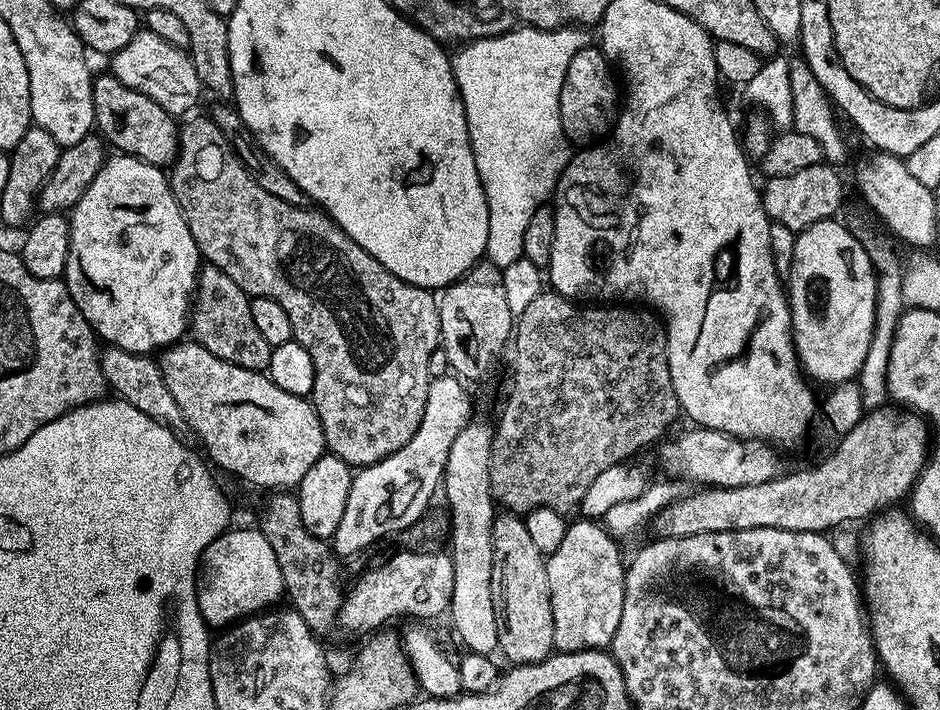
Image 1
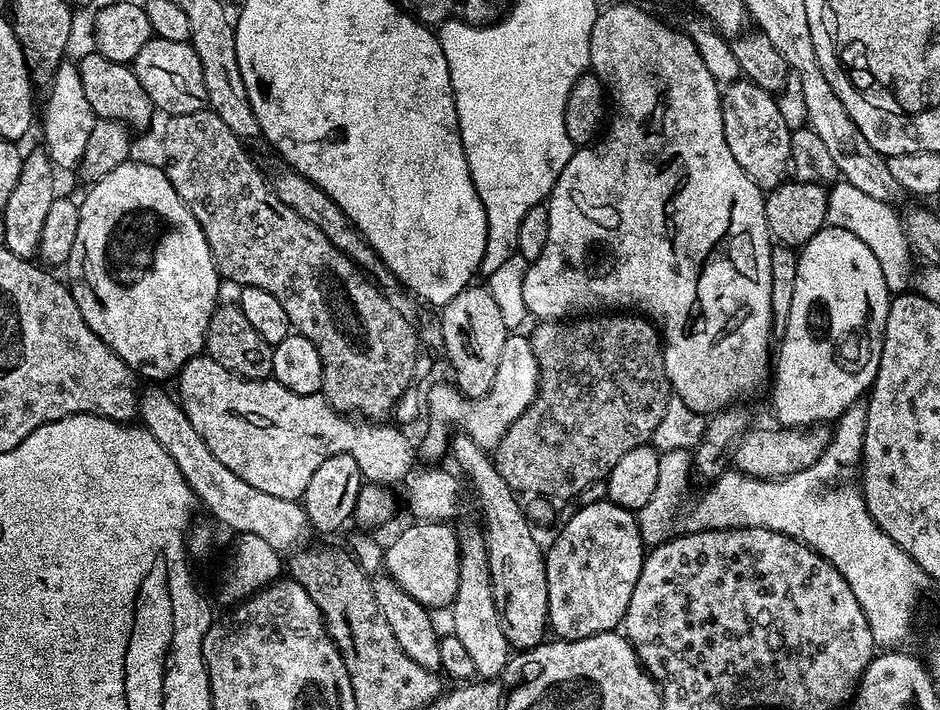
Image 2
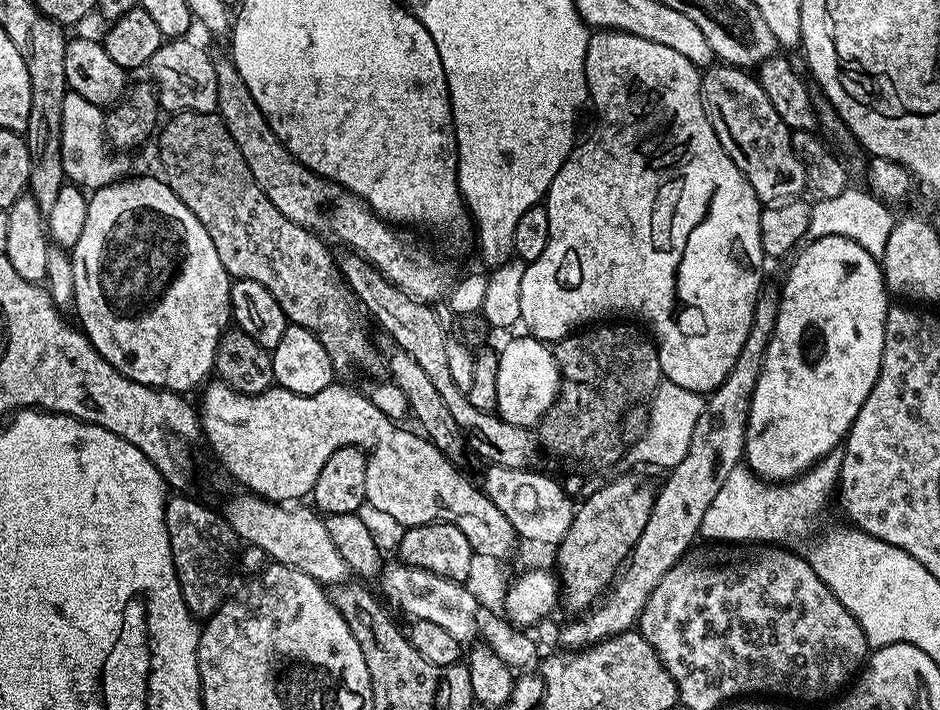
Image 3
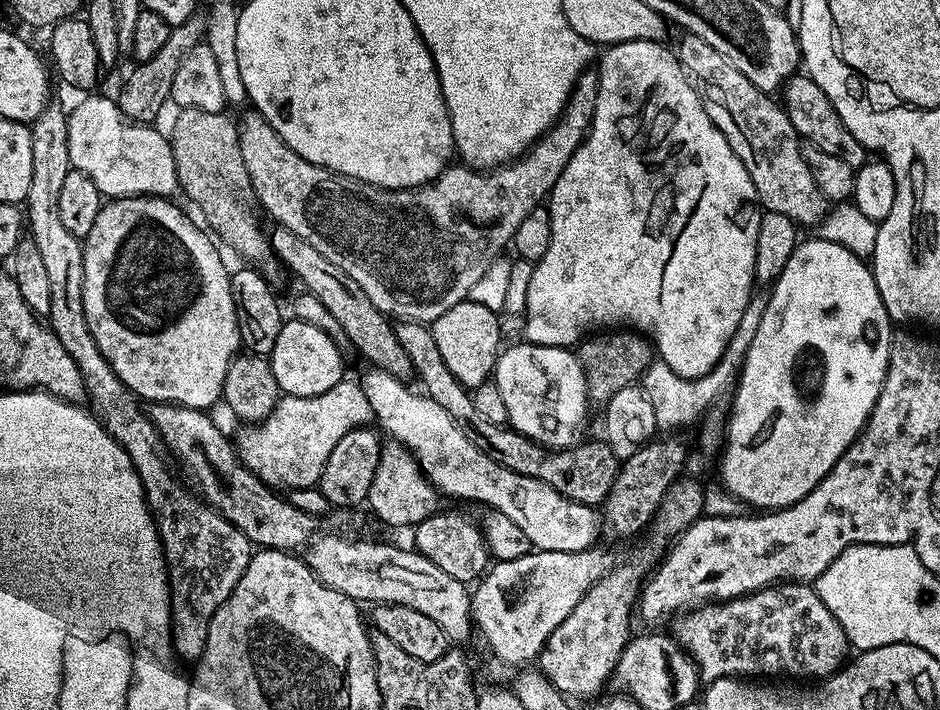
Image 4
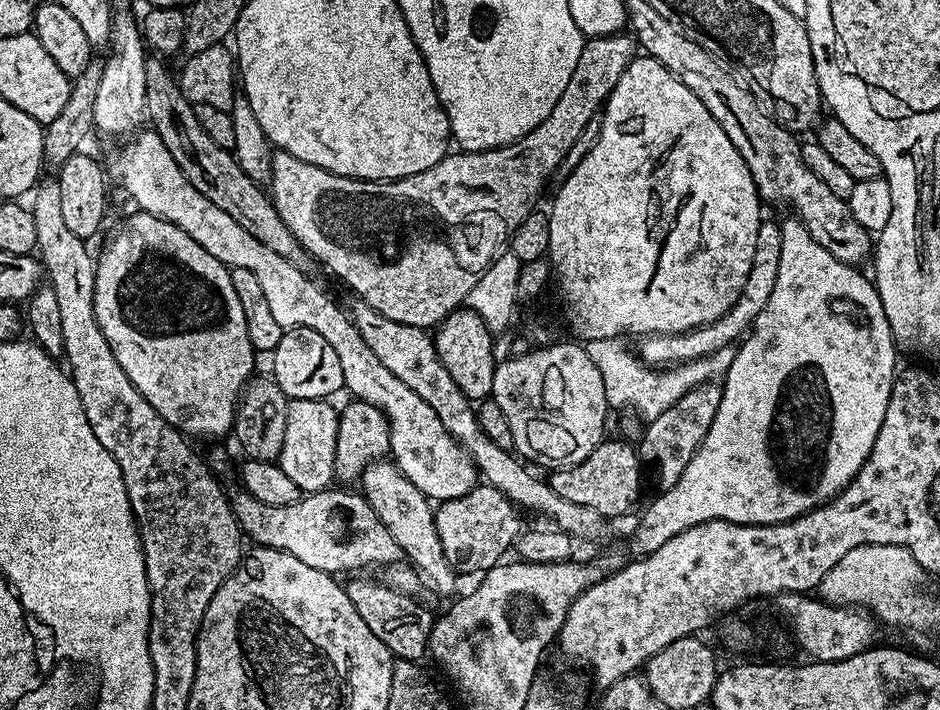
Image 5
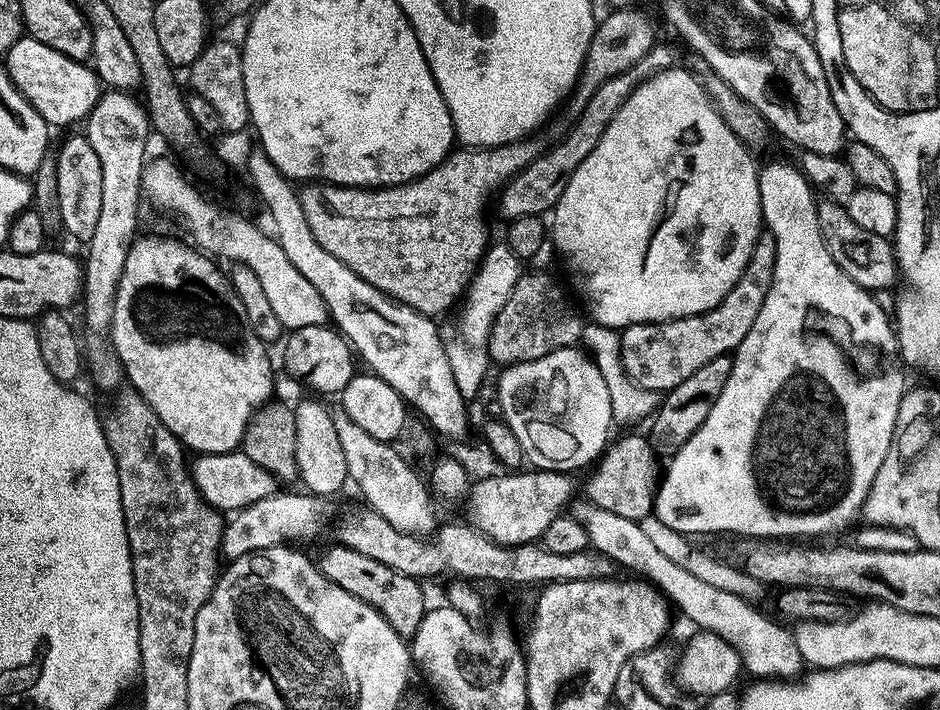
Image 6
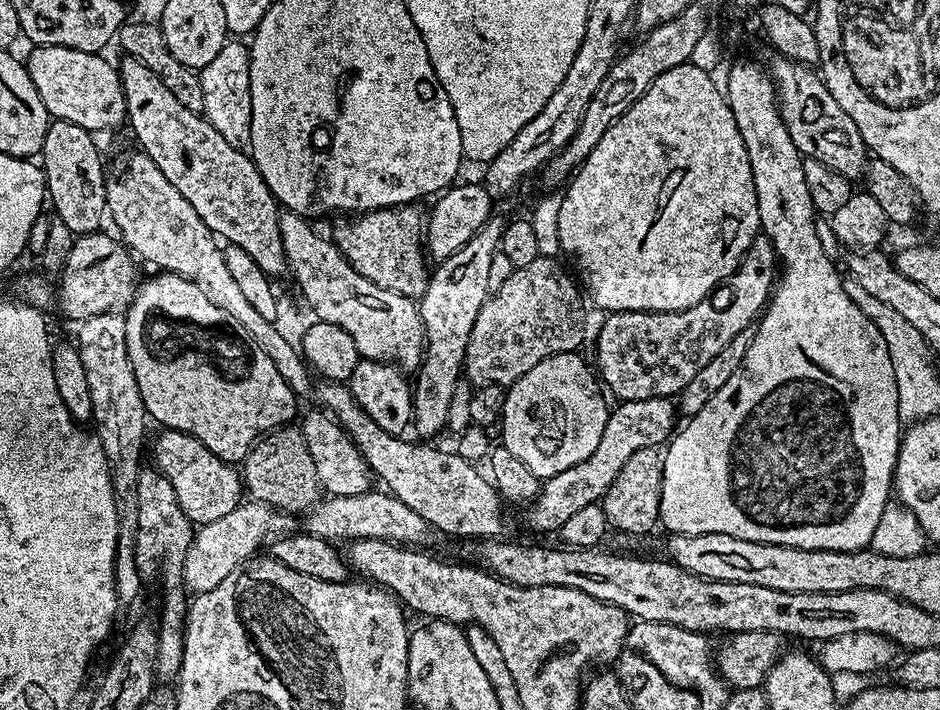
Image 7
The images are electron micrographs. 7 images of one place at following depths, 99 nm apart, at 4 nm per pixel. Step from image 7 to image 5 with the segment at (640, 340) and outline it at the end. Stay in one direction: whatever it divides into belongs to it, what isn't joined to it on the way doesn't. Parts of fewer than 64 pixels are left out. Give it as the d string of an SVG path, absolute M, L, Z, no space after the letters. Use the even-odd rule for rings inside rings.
M765 219L758 226L758 242L754 242L754 262L750 262L750 274L746 274L746 286L742 286L742 294L738 302L722 318L710 322L701 328L691 328L689 332L674 334L648 334L640 344L639 359L649 368L667 369L682 364L690 364L701 360L704 356L714 354L726 346L736 344L751 329L753 322L766 310L766 302L770 302L770 294L774 290L774 282L778 282L778 262L782 262L782 230L774 219Z

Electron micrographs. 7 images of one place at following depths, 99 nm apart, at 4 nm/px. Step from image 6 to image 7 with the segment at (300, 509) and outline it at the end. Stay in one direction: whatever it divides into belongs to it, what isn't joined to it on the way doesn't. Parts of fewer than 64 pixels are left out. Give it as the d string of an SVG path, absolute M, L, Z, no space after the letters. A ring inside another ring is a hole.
M369 490L353 496L333 496L324 498L317 503L315 508L309 508L303 513L303 531L309 536L317 536L323 540L333 542L351 542L353 540L386 540L404 546L428 546L434 537L434 530L417 514L410 510L406 502L402 502L397 496L393 496L387 490ZM241 502L230 514L217 518L215 522L201 524L193 531L190 550L184 559L184 587L189 593L199 594L214 590L226 578L226 574L242 566L261 551L264 543L275 541L295 533L297 517L279 512L268 504Z

